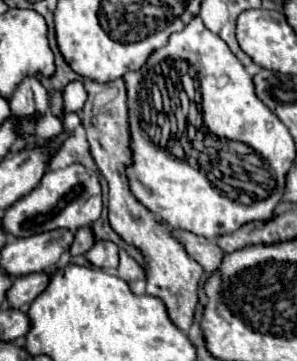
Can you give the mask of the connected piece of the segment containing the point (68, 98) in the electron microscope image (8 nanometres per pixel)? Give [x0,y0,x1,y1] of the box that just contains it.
[63,83,85,113]

